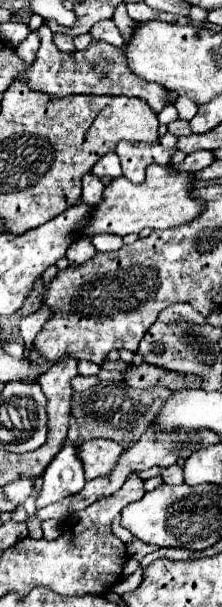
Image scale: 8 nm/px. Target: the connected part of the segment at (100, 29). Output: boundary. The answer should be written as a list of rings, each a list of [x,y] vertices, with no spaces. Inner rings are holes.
[[[103,20],[95,26],[95,30],[89,32],[93,36],[93,40],[105,40],[113,46],[123,46],[123,36],[119,32],[119,28],[113,24],[113,20]]]

